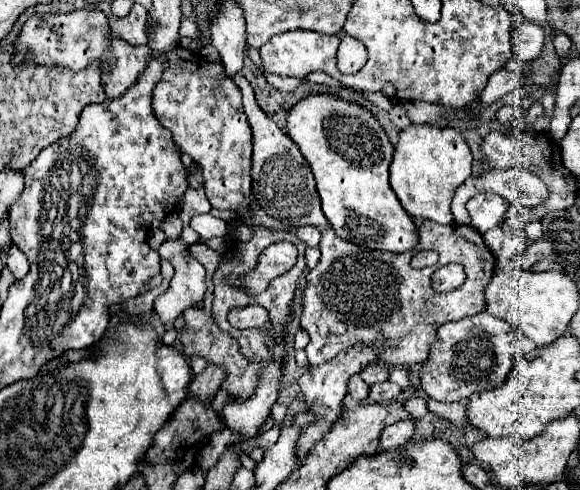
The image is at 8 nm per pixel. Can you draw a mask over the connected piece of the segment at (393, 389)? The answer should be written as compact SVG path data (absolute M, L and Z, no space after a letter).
M378 382L378 384L370 386L370 392L368 392L366 402L386 404L386 402L396 400L400 394L402 394L402 388L400 388L398 384L392 384L392 382Z

